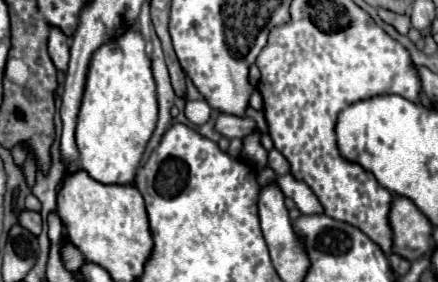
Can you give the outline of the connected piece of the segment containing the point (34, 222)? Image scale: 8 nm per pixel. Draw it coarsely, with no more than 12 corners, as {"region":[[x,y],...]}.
{"region":[[28,211],[18,213],[18,223],[32,235],[42,231],[40,213]]}

